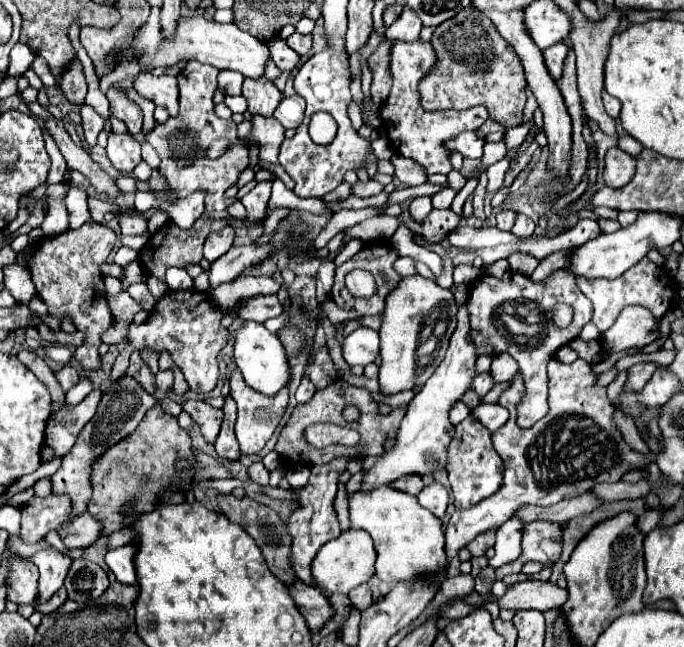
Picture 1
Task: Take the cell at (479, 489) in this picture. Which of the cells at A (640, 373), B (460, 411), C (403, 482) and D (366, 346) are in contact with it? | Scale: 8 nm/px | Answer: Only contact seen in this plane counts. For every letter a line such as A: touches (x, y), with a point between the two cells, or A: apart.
A: apart
B: touches (463, 419)
C: apart
D: apart

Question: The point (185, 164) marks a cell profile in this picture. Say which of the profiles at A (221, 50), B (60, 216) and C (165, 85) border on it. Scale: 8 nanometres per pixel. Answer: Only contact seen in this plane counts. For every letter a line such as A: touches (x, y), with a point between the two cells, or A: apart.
A: touches (205, 63)
B: apart
C: touches (177, 98)

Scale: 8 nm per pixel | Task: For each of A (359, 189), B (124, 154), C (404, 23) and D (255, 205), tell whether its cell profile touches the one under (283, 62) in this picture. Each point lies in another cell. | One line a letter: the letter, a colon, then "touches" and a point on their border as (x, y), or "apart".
A: apart
B: apart
C: apart
D: apart

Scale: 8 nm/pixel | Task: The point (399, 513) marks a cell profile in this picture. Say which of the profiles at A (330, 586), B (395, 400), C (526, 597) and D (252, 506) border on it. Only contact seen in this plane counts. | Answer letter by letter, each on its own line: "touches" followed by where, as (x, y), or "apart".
A: touches (373, 545)
B: apart
C: apart
D: apart

